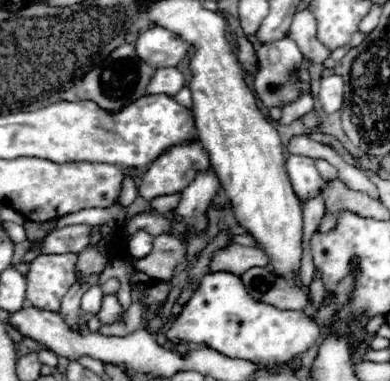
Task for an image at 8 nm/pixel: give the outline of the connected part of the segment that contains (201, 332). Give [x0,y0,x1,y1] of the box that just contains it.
[167,271,319,365]

